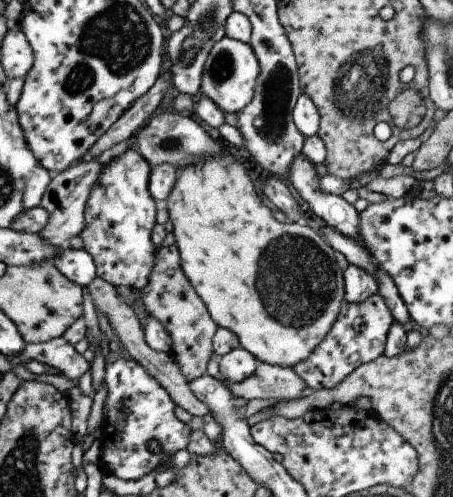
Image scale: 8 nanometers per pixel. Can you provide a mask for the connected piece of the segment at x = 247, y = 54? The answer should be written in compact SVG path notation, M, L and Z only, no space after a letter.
M224 36L210 49L202 73L201 92L225 113L237 113L251 101L259 70L258 59L248 43Z

